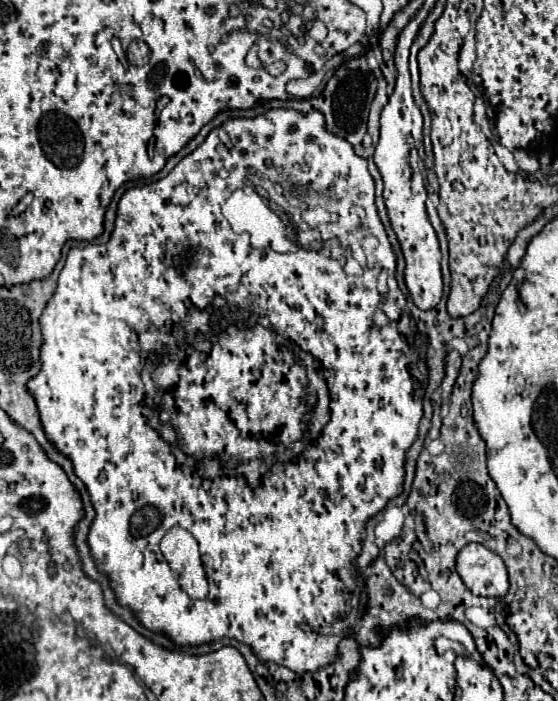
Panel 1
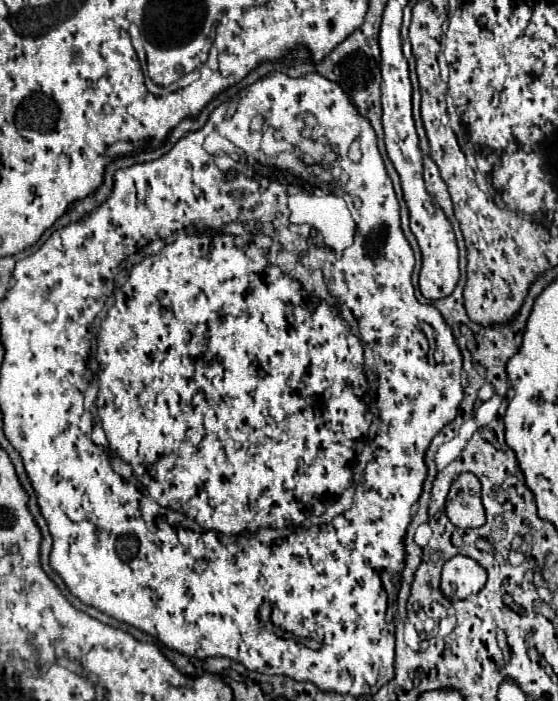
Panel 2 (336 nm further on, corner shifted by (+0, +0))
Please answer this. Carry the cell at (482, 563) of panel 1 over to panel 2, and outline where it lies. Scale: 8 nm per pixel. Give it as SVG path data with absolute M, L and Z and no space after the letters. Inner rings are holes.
M457 554L443 566L441 590L451 600L463 600L477 594L487 582L485 568L469 556Z

